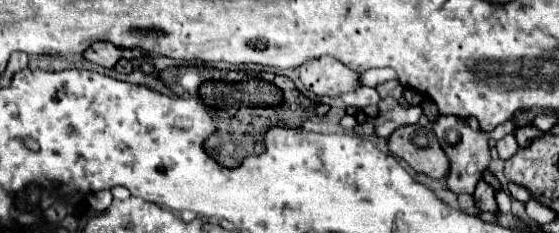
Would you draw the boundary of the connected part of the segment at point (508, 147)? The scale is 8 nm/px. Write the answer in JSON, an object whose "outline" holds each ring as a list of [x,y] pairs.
{"outline":[[[509,133],[501,141],[497,141],[497,153],[499,153],[501,159],[513,157],[517,151],[519,151],[519,145],[517,145],[517,139],[515,139],[513,133]]]}

